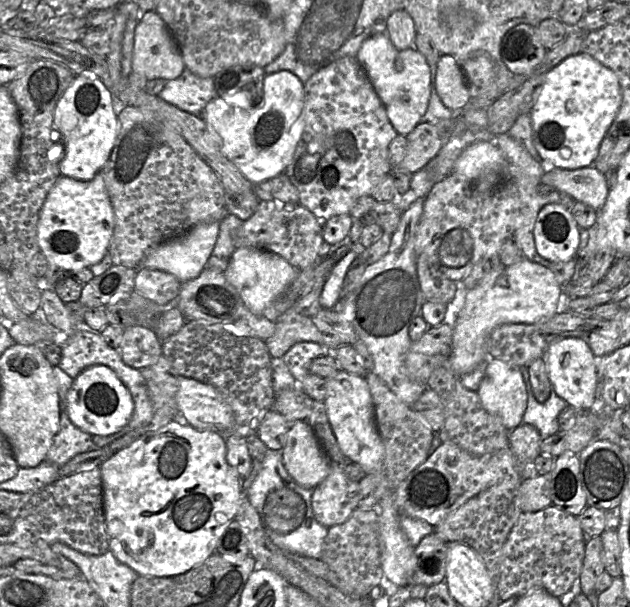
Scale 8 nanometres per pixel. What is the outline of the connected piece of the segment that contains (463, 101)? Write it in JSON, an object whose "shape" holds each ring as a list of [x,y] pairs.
{"shape":[[[441,55],[436,68],[436,91],[442,103],[454,112],[465,109],[471,97],[461,64],[451,55]]]}

